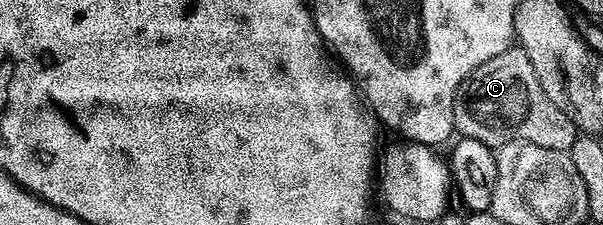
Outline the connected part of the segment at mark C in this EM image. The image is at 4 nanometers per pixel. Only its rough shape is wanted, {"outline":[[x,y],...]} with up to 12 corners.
{"outline":[[526,51],[460,84],[452,123],[493,151],[525,141],[567,153],[572,120],[546,99]]}

